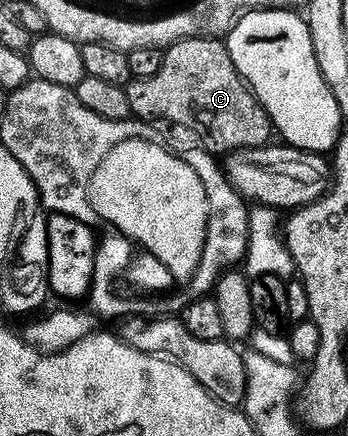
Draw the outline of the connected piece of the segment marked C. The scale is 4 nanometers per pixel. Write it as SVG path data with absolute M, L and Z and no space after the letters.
M187 36L185 40L168 45L163 54L162 66L158 66L158 71L150 74L150 78L133 78L123 85L135 119L169 120L180 128L189 128L206 151L213 154L262 148L273 139L272 120L238 74L223 39Z

